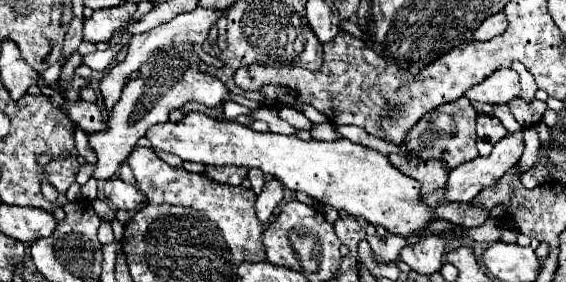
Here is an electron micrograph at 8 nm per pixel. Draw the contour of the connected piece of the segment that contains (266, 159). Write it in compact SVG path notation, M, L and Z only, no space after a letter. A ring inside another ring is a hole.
M200 112L186 114L178 124L156 124L146 132L146 138L154 148L172 152L182 160L206 166L260 168L264 174L274 174L292 192L302 190L322 204L330 204L352 216L362 216L370 224L384 226L396 236L424 232L434 220L434 208L424 204L418 180L400 174L384 154L346 138L336 142L304 142L298 136L256 132L236 120L214 120Z

